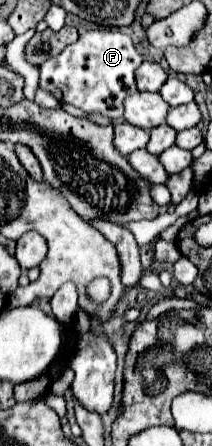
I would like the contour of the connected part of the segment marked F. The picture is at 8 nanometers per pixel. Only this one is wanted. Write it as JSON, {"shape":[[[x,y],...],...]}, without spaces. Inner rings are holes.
{"shape":[[[87,30],[79,40],[67,46],[59,56],[49,58],[39,66],[39,84],[49,90],[59,102],[73,104],[83,112],[101,112],[107,118],[123,118],[123,100],[137,92],[135,70],[143,62],[133,40],[119,30]]]}

